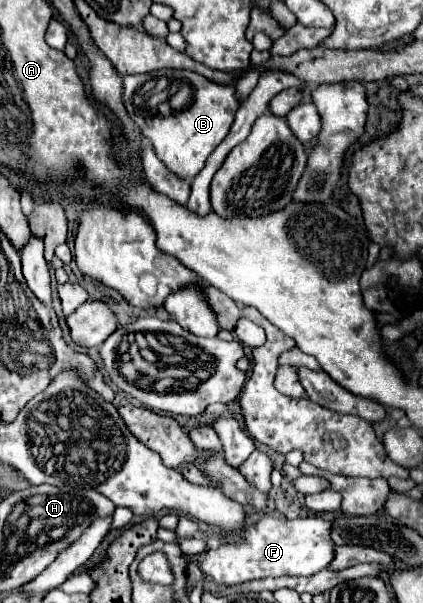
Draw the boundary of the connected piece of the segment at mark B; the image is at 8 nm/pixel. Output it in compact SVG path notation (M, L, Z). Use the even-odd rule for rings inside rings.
M178 69L124 77L122 99L124 99L128 115L138 125L140 133L152 143L158 159L180 179L192 179L202 171L208 155L228 135L230 125L234 121L234 113L240 107L238 99L234 97L232 85L218 85L218 83L208 81L206 77L202 77L198 73L178 71ZM160 77L168 79L166 97L164 97L164 89L158 91ZM164 99L172 107L170 117L158 115L156 107Z

